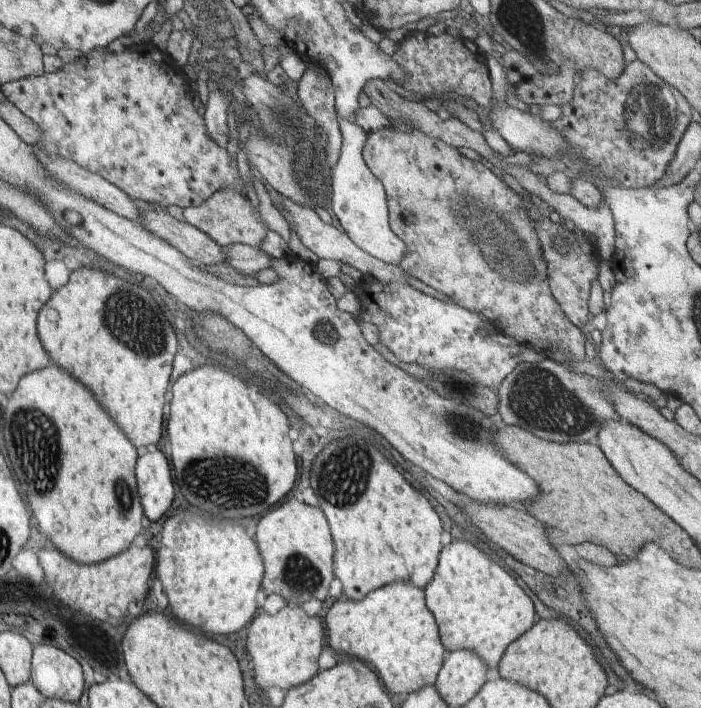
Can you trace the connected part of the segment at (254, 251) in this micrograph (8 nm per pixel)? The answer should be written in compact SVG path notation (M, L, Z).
M230 244L222 247L222 252L226 256L226 262L240 272L240 274L256 275L262 270L270 269L273 257L266 254L259 247L252 247L242 244Z

